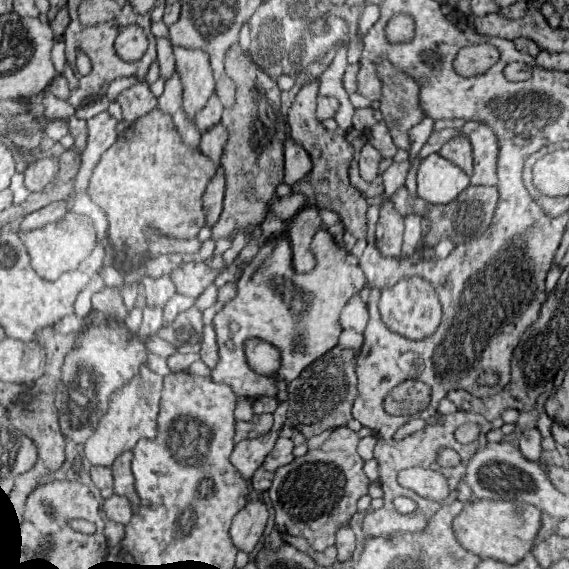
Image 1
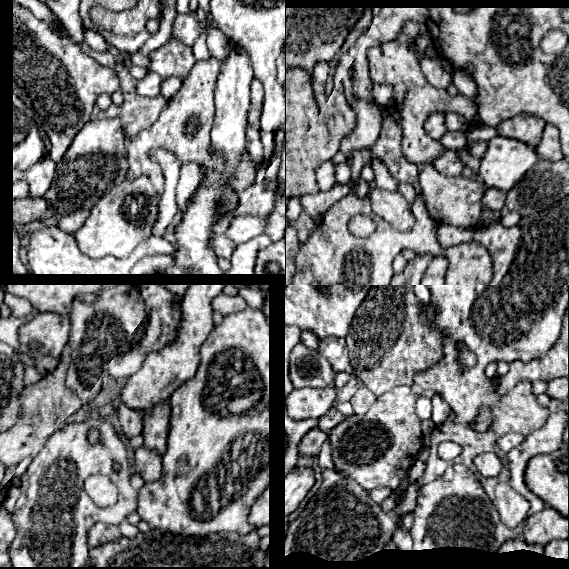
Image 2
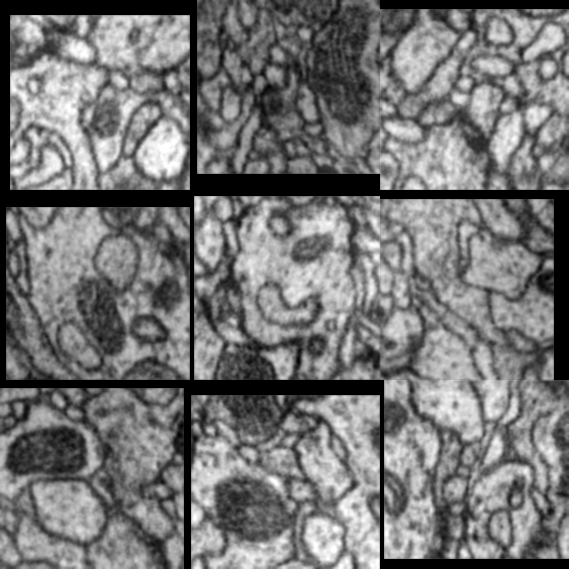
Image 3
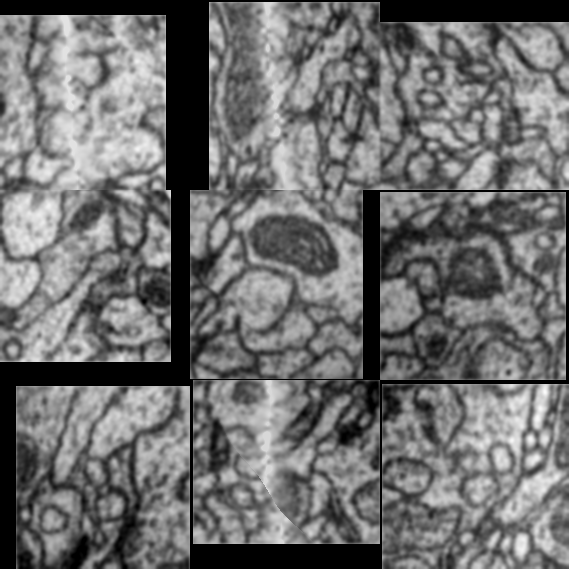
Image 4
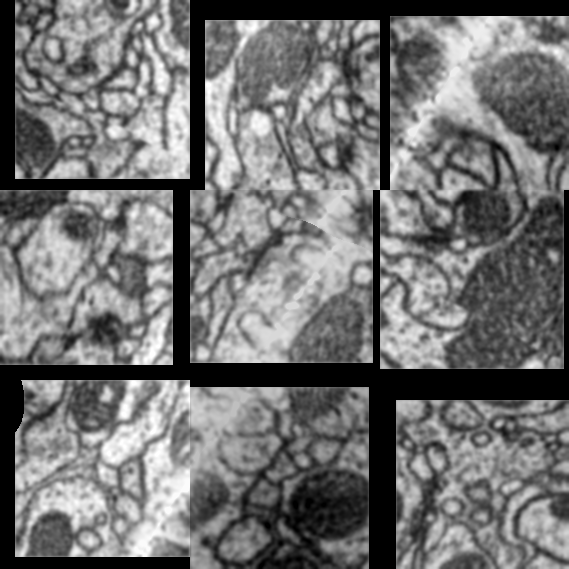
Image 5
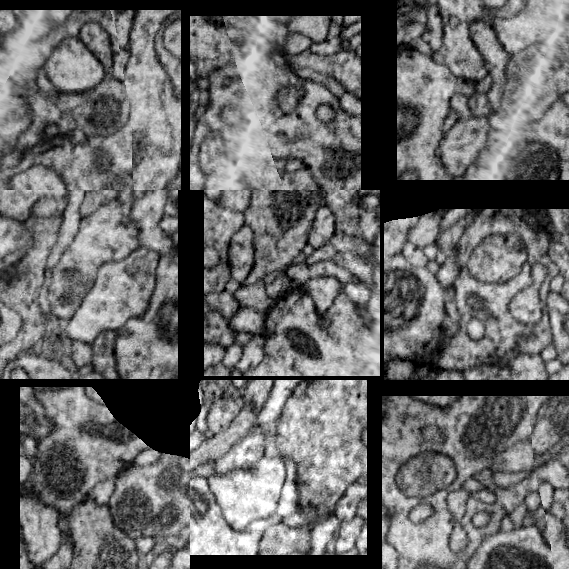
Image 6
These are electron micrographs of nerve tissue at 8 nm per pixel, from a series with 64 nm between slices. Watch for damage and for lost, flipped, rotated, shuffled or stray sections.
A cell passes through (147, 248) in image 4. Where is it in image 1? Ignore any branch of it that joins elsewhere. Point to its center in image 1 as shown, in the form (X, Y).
(181, 303)

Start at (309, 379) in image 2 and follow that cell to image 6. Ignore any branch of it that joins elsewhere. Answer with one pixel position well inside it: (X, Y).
(479, 104)

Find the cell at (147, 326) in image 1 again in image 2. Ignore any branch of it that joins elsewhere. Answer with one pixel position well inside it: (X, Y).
(242, 229)

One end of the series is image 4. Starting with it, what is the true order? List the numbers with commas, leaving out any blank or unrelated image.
4, 3, 6, 1, 5, 2

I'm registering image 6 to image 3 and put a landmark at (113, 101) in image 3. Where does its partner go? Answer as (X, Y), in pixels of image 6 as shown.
(300, 177)

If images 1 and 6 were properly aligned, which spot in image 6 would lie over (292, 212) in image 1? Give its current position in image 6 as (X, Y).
(315, 276)

